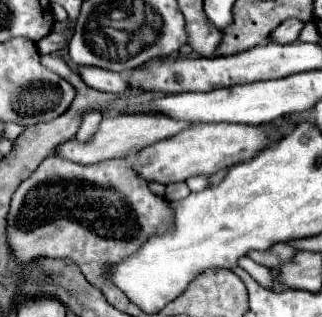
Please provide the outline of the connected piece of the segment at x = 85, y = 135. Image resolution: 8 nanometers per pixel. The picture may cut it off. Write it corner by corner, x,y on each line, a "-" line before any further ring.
96,109
88,111
84,115
84,119
82,119
82,125
80,125
78,133
76,133
76,141
88,141
96,133
100,121
102,121
102,113
100,111
96,111

